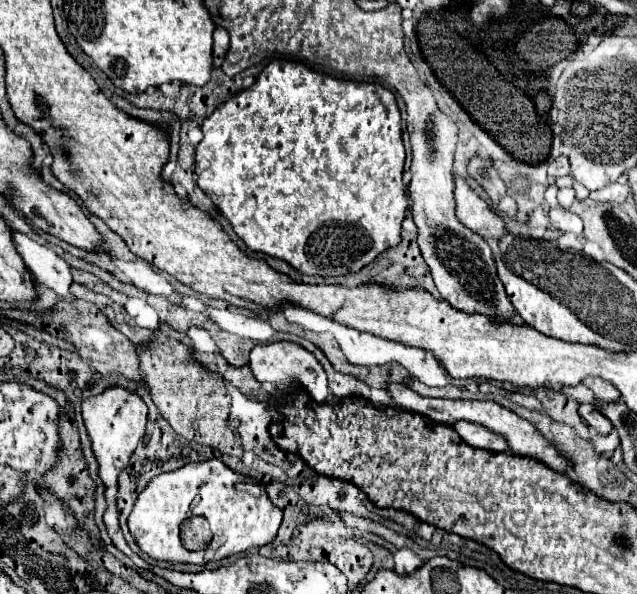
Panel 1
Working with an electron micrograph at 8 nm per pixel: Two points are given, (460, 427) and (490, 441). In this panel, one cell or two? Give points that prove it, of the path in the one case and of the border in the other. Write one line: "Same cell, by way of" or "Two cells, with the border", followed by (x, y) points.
Same cell, by way of (476, 438)

